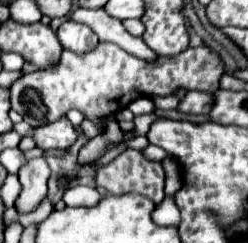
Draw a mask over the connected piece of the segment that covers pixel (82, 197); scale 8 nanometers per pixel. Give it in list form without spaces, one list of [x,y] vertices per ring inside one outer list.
[[[76,185],[69,187],[62,200],[67,206],[91,207],[96,205],[102,196],[95,187]]]

